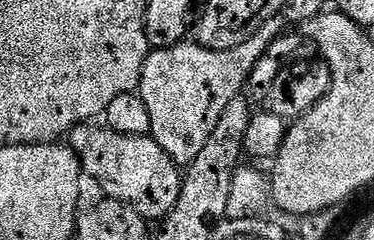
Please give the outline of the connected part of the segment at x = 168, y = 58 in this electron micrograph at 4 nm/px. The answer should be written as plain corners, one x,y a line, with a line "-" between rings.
284,17
268,18
254,29
252,36
245,42
230,50
212,50
206,46
197,45
193,40
178,40
150,49
145,57
139,93
143,104
147,104
147,112
151,112
151,137
171,156
171,160
184,168
199,156
203,144
207,144
207,136
215,132
215,124
219,124
219,116
223,116
223,108
232,98
238,97
246,87
249,73
255,68
259,56
267,52
267,48
286,29

